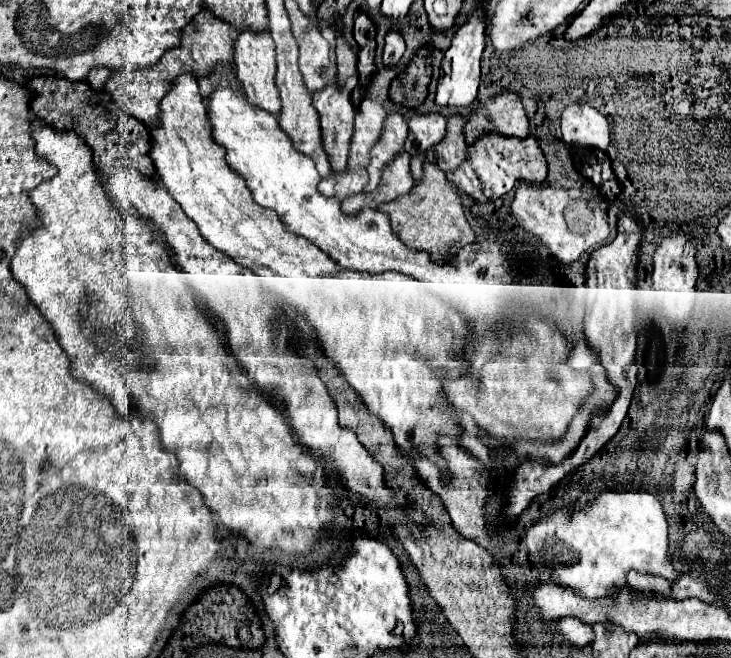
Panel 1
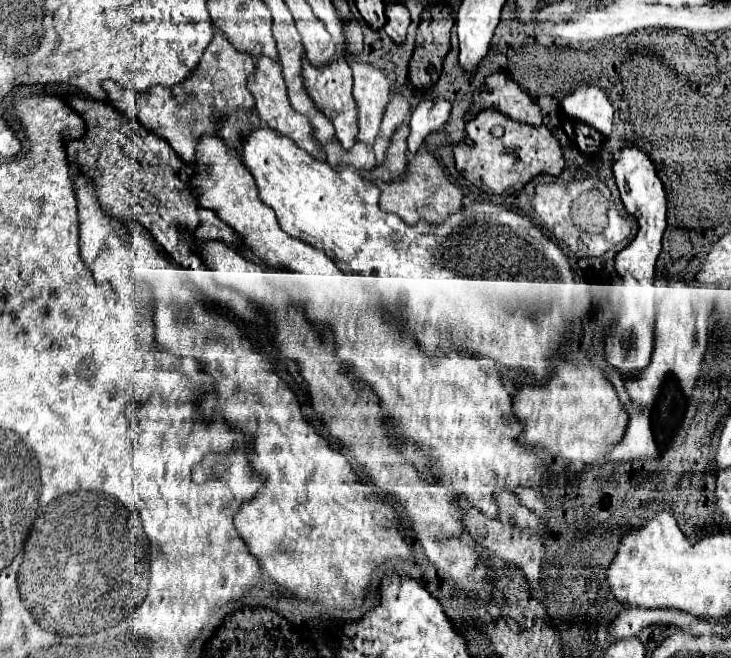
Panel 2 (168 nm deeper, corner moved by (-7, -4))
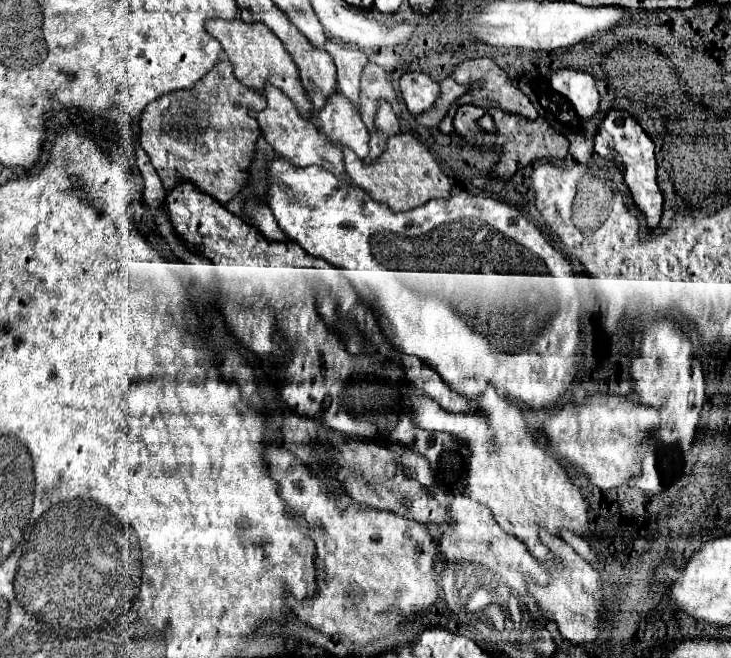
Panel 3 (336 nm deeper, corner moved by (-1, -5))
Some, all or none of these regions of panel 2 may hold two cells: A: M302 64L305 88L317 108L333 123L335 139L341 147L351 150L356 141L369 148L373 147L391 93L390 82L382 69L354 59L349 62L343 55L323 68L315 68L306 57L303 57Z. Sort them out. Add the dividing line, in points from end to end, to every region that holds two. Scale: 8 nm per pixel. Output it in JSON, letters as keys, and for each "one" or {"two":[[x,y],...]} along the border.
{"A":{"two":[[350,62],[349,67],[352,77],[351,93],[356,102],[357,110],[356,140]]}}

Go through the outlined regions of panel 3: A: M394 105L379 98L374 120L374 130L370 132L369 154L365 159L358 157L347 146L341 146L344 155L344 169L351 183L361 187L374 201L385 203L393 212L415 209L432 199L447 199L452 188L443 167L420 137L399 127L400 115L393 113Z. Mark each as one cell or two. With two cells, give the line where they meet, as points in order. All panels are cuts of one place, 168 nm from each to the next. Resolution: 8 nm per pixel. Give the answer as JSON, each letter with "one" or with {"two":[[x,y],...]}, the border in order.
{"A":{"two":[[401,131],[396,132],[386,141],[384,148],[371,162],[366,163],[364,159]]}}

